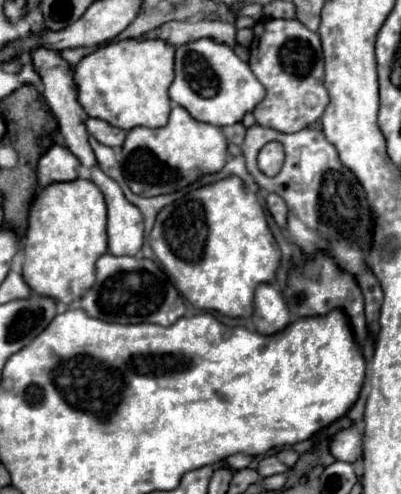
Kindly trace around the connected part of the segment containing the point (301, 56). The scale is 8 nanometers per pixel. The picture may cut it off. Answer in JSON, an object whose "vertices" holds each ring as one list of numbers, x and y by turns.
{"vertices":[[262,19,254,25,248,65,266,89,266,97,254,107,256,123,282,133,296,133,322,117,328,105,324,87,324,59,320,35,296,19]]}

